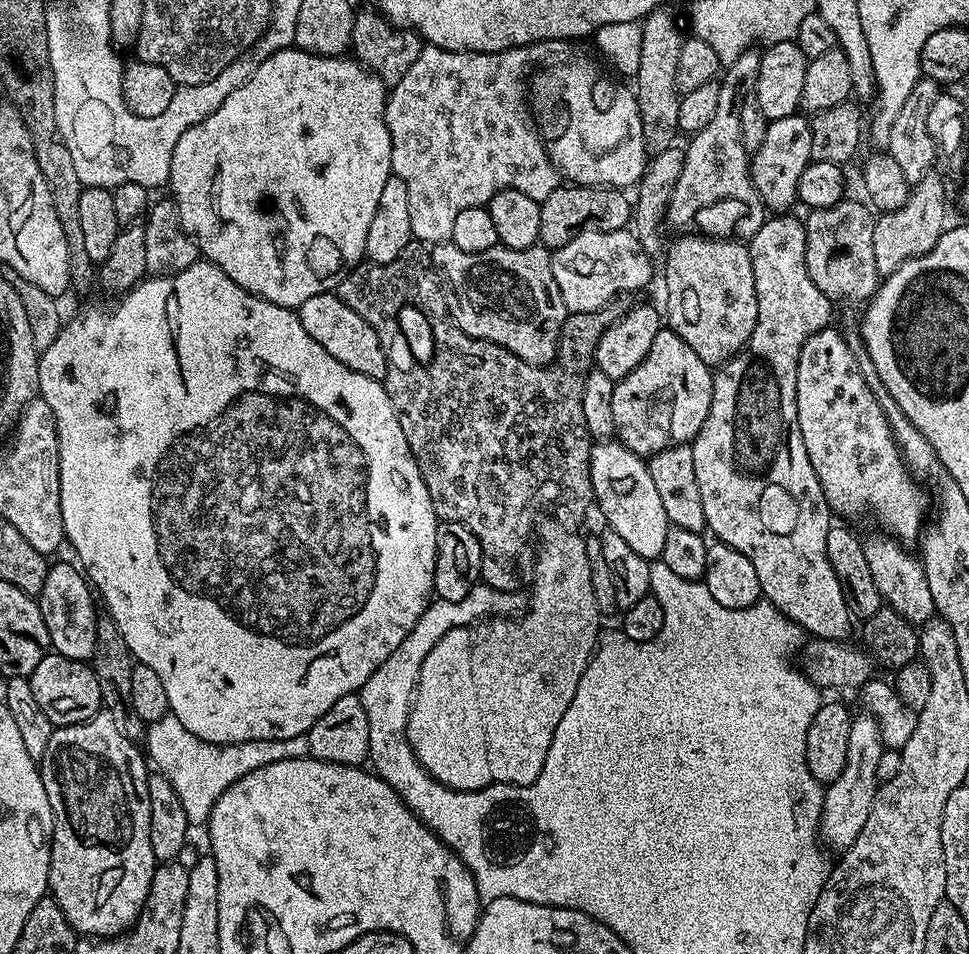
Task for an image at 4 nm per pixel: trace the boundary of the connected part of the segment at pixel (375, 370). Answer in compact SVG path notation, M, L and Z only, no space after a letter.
M335 291L306 298L306 302L302 302L298 309L298 315L306 334L310 334L310 338L314 338L314 342L318 342L318 346L330 354L330 358L338 358L342 366L375 380L383 381L388 375L388 353L380 333L372 329L362 314L350 310L350 306L346 306L346 302Z

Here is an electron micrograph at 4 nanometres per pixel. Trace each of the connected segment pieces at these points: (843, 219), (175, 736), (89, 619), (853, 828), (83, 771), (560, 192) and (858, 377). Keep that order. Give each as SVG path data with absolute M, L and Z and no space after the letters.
M845 198L829 208L814 208L804 220L806 254L804 265L818 290L831 300L866 302L879 288L882 277L874 266L876 216L867 203Z
M167 714L149 723L144 739L147 757L152 761L157 771L160 771L181 799L182 810L186 813L189 827L207 825L214 802L238 778L252 772L252 766L260 762L258 748L246 748L242 743L214 744L208 743L197 735L186 730L174 715Z
M49 563L46 582L40 591L38 603L42 610L42 618L46 622L46 630L50 634L50 645L54 651L59 656L88 662L95 654L97 601L94 599L93 589L85 573L75 563L72 564Z
M857 711L850 722L846 766L842 766L842 774L838 774L838 778L834 778L834 782L824 790L820 838L829 849L848 848L858 838L858 834L862 834L862 826L866 826L866 818L870 818L870 810L876 797L878 762L885 750L876 719L869 712Z
M101 710L81 724L55 727L38 761L52 811L52 853L48 892L62 906L66 922L88 938L121 935L136 923L148 897L158 862L150 846L150 768L143 751L126 736L111 711Z
M561 186L555 188L550 198L540 201L542 226L539 243L549 250L566 246L578 233L591 230L593 232L618 232L629 227L634 204L628 200L619 188L603 186Z
M829 326L806 338L802 354L798 354L798 430L802 430L802 442L806 442L810 466L814 466L814 474L818 474L822 494L829 509L837 517L860 516L863 512L872 512L873 518L885 528L881 529L889 537L909 542L915 536L917 539L925 527L926 517L930 512L929 493L928 496L924 493L925 485L914 478L909 468L904 465L878 398L874 398L866 378L862 378L862 370L858 370L858 362L844 340L843 331L836 329L835 332L834 329L835 327Z

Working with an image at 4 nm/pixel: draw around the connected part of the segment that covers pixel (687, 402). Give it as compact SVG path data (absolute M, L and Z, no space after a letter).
M667 326L661 327L660 333L654 338L654 346L650 346L650 354L646 354L646 358L642 358L642 362L638 367L630 370L630 374L626 374L626 378L617 380L614 386L614 426L616 427L616 436L619 443L625 444L635 456L647 458L667 448L673 448L679 444L687 444L695 440L698 430L702 430L702 422L706 422L706 414L710 414L713 375L713 369L706 362L702 362L702 358L698 358L698 354L694 354L694 350L690 350L690 346L686 346L686 342L682 342L682 338L678 338L678 334L674 334L671 328Z

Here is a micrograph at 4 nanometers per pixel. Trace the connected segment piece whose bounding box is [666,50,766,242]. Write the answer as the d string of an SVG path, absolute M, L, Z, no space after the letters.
M749 50L734 58L734 62L723 69L719 77L718 111L714 113L710 126L695 133L689 139L692 141L686 144L682 174L678 174L678 186L674 186L674 194L670 196L666 217L669 229L677 228L675 231L680 234L699 234L713 238L733 236L747 242L754 234L758 234L758 230L764 225L766 209L752 181L750 153L742 144L742 102L746 102L746 98L755 93L759 66L760 52Z

